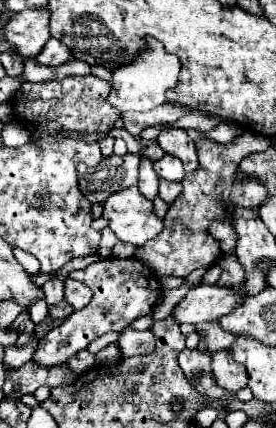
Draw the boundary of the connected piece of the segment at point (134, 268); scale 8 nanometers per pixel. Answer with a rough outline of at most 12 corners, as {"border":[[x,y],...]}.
{"border":[[137,259],[69,277],[93,291],[31,359],[65,365],[93,339],[149,315],[159,279]]}

